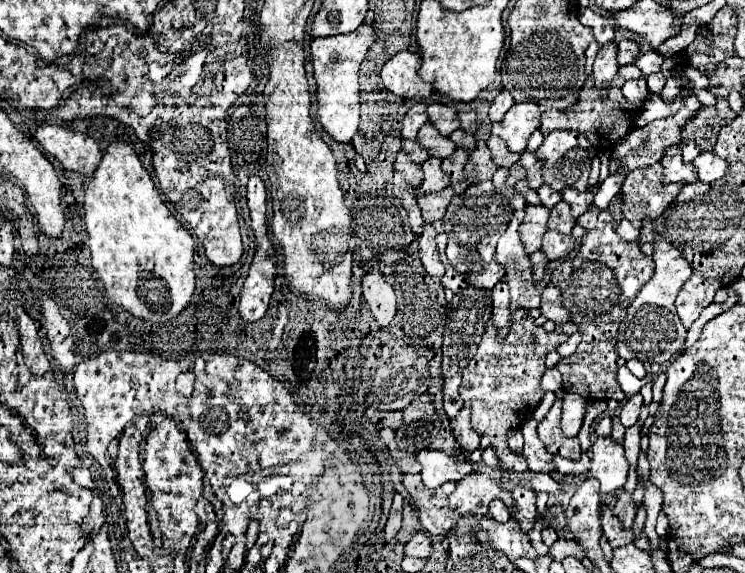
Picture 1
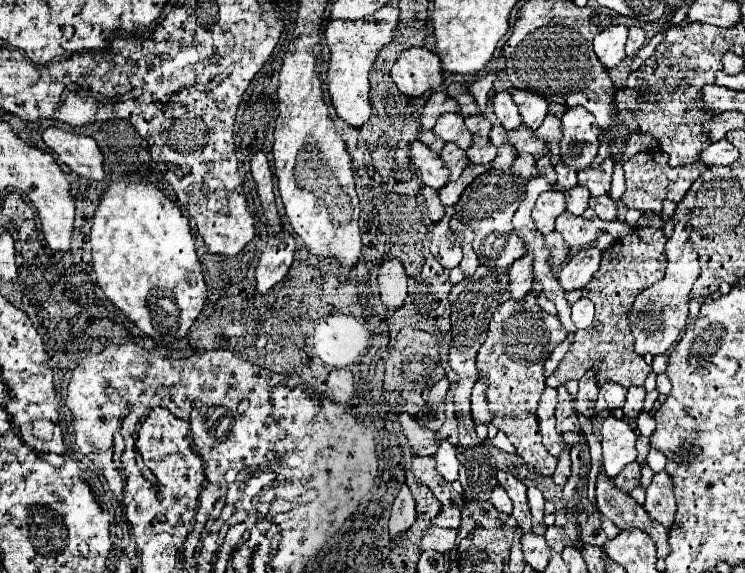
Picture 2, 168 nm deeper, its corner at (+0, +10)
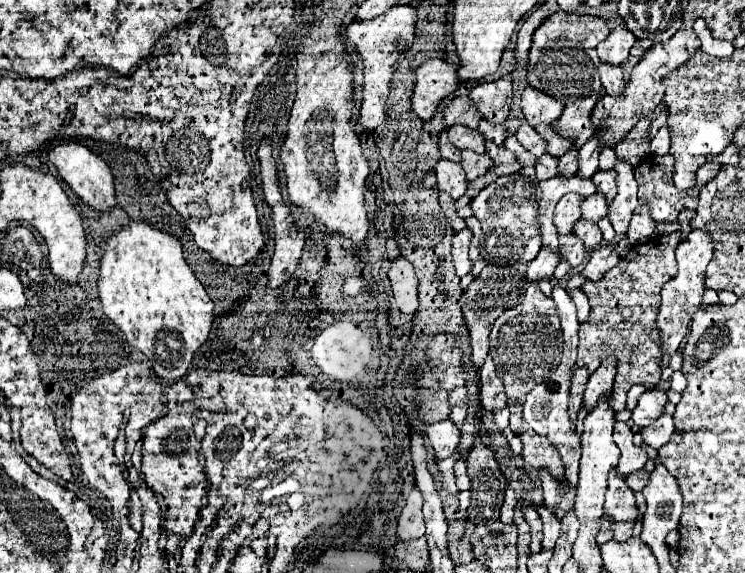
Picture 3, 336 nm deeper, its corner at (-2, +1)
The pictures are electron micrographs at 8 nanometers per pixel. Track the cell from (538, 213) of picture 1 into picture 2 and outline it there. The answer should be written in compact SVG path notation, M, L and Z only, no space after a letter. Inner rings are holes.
M546 191L538 197L536 207L532 211L532 219L542 235L554 231L556 217L566 211L566 197L562 191Z

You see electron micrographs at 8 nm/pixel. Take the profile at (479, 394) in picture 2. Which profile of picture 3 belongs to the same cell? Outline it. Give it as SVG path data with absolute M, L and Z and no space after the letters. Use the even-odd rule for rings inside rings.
M486 358L482 372L480 372L480 404L488 412L502 410L506 404L506 394L502 380L494 372L494 362Z

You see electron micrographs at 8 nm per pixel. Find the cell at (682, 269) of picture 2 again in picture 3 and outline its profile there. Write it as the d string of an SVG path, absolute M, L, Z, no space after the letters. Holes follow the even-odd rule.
M692 230L686 240L680 242L676 248L676 262L678 274L664 284L662 288L662 304L658 308L658 330L660 330L660 350L672 356L680 342L684 340L692 316L702 308L702 294L704 294L704 272L712 258L712 240L704 230Z

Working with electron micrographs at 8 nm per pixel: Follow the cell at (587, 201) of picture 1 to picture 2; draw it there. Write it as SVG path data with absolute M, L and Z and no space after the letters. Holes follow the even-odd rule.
M606 159L600 167L588 167L584 171L578 173L578 183L586 189L590 189L592 197L598 195L606 195L610 191L610 183L612 183L612 169L614 163L610 159Z

